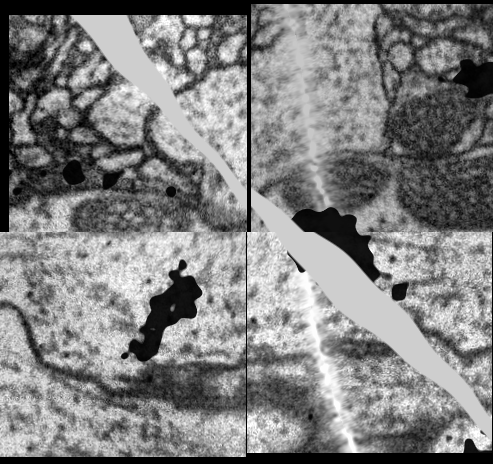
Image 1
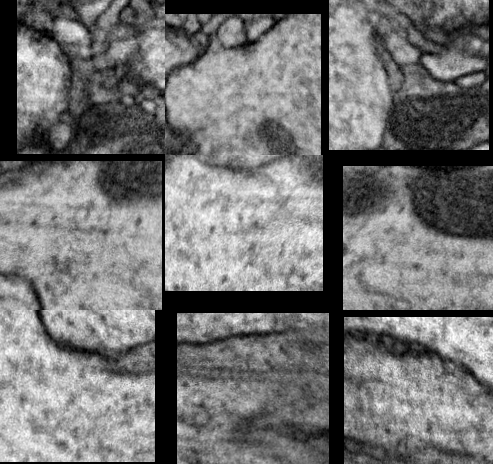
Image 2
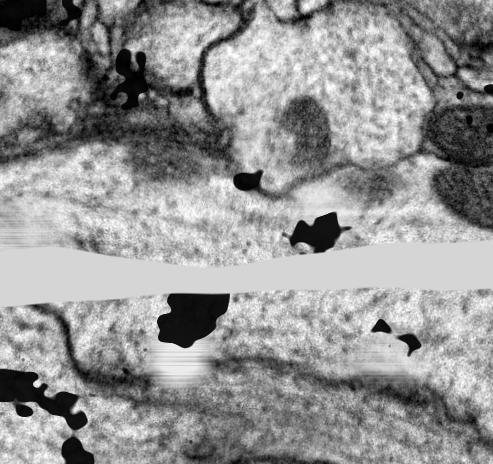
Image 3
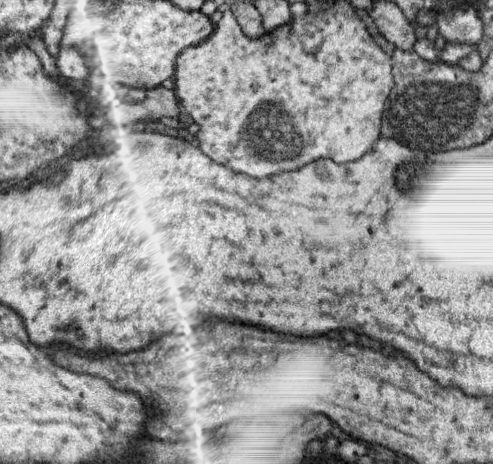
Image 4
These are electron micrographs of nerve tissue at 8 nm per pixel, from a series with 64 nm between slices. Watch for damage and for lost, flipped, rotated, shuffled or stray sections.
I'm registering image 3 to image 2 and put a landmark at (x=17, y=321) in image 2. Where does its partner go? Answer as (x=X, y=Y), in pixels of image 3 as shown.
(x=48, y=356)

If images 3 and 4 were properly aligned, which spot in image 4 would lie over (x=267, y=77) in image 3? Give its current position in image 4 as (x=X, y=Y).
(x=235, y=83)

